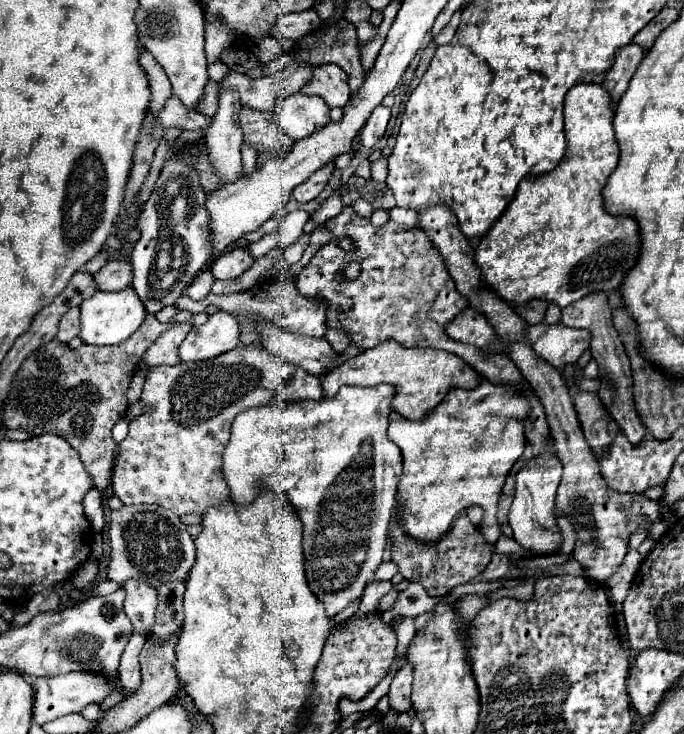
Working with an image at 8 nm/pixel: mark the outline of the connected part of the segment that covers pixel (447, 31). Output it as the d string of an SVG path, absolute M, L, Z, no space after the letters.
M452 17L452 19L450 19L450 23L440 31L440 35L438 35L438 37L434 37L434 43L436 43L436 45L450 43L450 41L452 41L452 37L454 37L454 33L456 33L458 23L460 23L460 17Z

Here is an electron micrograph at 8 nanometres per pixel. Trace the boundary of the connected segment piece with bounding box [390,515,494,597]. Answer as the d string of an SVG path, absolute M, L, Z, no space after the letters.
M460 515L454 521L448 535L444 535L442 541L436 541L436 543L412 541L398 527L392 529L390 535L394 541L392 561L398 565L398 571L404 575L404 579L418 581L428 591L428 595L432 595L432 597L446 595L452 587L468 583L470 579L480 575L486 569L486 565L490 563L492 553L494 553L494 547L484 539L480 529L474 527L466 515Z

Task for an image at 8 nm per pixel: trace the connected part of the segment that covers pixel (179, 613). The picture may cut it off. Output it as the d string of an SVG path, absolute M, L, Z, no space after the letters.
M172 581L158 587L158 611L156 611L156 623L152 629L156 637L166 639L176 627L182 625L182 619L184 619L182 599L184 599L182 581Z

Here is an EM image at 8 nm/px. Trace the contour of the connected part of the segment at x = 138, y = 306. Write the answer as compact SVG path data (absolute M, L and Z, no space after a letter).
M126 287L122 291L98 291L94 297L86 299L80 305L80 311L82 311L80 337L84 339L84 343L92 343L92 345L116 345L124 341L140 327L140 323L148 315L144 311L144 303L140 303L140 297L132 287Z

